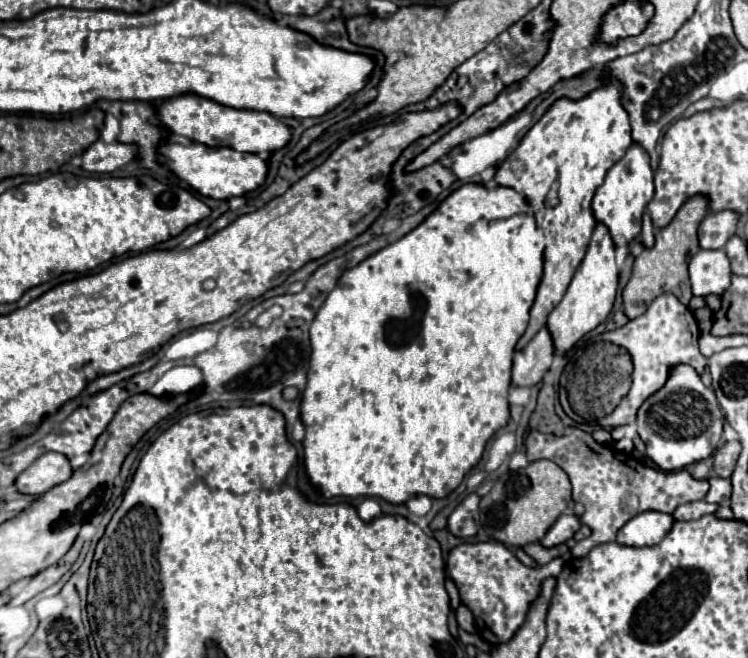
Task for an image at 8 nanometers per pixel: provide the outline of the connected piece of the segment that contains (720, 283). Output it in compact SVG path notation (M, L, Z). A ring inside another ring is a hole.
M701 249L689 263L693 295L721 295L731 285L731 267L723 249Z

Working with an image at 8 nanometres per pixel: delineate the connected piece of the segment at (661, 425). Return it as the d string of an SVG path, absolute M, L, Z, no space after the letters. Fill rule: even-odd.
M679 365L671 369L665 387L641 405L637 413L637 427L647 445L649 459L665 471L677 471L713 455L723 435L723 413L715 393L701 383L695 369Z

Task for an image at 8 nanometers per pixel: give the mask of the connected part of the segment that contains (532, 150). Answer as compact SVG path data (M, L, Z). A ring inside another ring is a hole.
M607 81L579 101L555 101L553 107L529 129L519 147L499 165L495 183L517 189L525 195L527 203L533 207L535 227L543 232L545 245L543 277L531 307L529 327L517 341L517 351L521 351L533 335L545 327L547 315L565 295L597 225L591 213L595 189L603 183L615 161L625 155L631 143L629 115L621 107L621 85L617 81Z

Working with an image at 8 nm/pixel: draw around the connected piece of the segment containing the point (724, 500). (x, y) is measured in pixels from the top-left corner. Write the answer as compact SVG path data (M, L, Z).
M713 475L709 479L709 483L711 483L711 489L709 489L705 501L707 503L717 503L717 505L729 505L729 499L731 499L731 481Z

